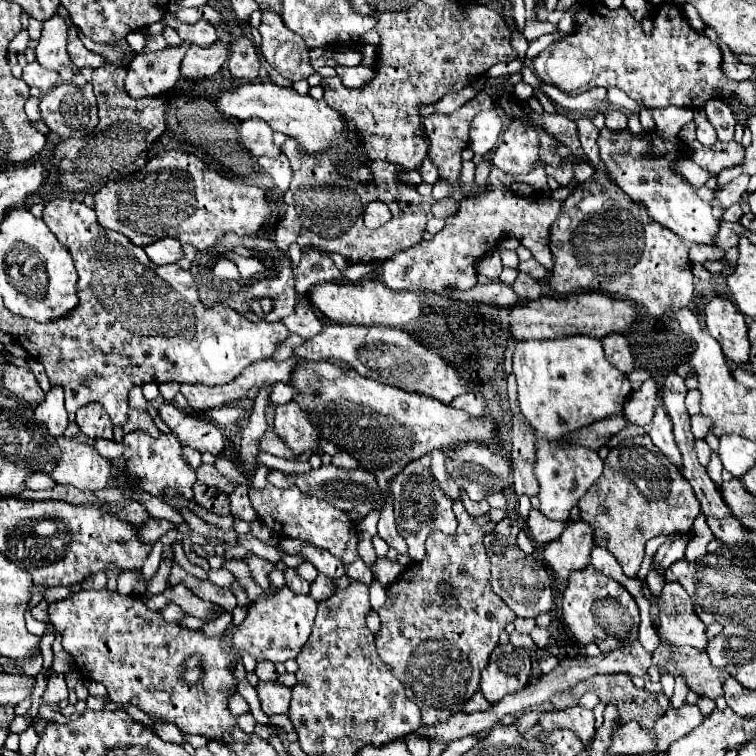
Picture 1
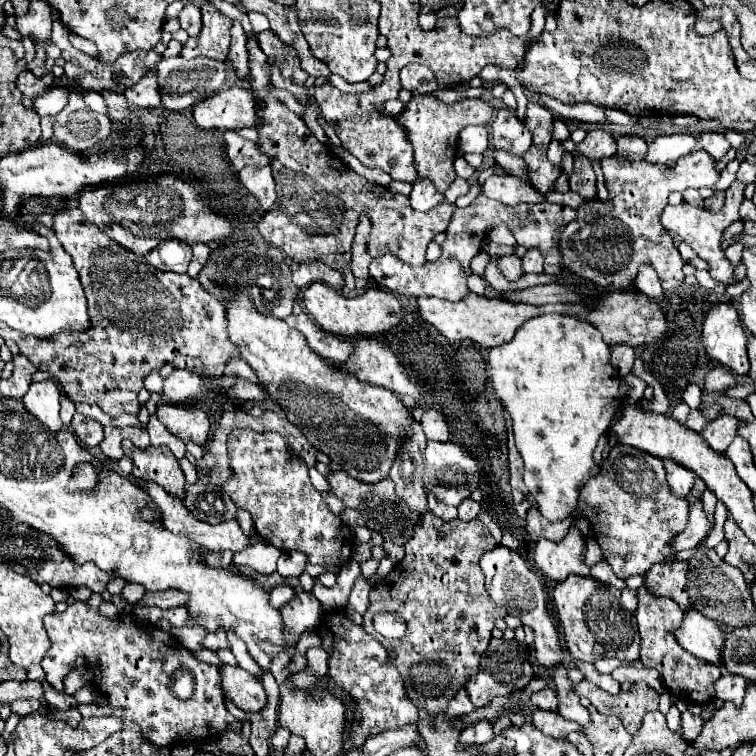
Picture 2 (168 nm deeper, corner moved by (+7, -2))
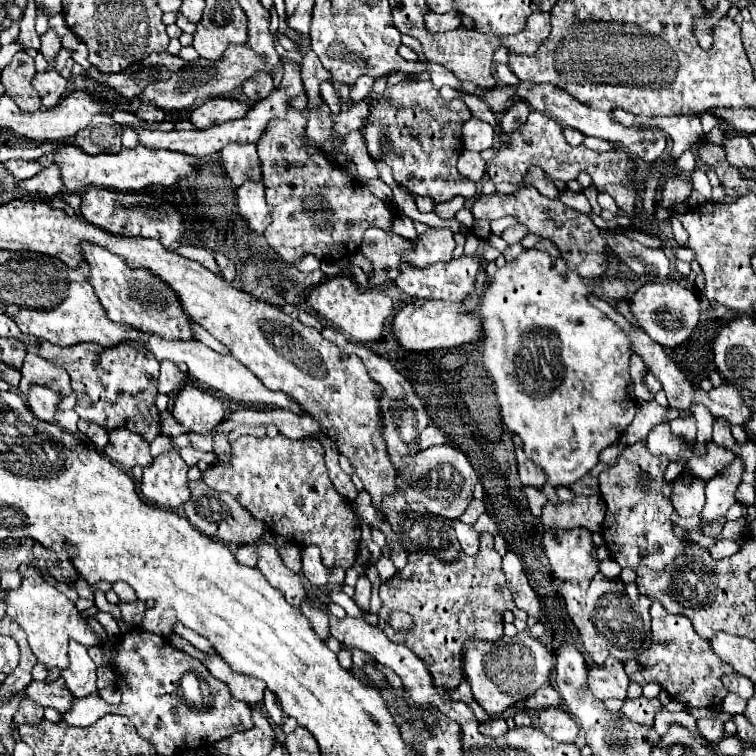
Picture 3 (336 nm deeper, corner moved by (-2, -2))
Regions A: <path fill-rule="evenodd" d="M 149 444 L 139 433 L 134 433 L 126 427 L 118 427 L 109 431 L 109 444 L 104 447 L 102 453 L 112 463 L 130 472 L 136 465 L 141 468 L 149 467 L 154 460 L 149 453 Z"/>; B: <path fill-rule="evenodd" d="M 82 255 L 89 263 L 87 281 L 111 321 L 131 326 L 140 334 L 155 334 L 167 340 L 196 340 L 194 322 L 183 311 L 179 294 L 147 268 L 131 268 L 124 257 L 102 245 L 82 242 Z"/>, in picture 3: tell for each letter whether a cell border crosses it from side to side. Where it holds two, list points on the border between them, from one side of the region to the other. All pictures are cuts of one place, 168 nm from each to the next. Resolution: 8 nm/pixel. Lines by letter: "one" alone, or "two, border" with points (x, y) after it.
A: one
B: one

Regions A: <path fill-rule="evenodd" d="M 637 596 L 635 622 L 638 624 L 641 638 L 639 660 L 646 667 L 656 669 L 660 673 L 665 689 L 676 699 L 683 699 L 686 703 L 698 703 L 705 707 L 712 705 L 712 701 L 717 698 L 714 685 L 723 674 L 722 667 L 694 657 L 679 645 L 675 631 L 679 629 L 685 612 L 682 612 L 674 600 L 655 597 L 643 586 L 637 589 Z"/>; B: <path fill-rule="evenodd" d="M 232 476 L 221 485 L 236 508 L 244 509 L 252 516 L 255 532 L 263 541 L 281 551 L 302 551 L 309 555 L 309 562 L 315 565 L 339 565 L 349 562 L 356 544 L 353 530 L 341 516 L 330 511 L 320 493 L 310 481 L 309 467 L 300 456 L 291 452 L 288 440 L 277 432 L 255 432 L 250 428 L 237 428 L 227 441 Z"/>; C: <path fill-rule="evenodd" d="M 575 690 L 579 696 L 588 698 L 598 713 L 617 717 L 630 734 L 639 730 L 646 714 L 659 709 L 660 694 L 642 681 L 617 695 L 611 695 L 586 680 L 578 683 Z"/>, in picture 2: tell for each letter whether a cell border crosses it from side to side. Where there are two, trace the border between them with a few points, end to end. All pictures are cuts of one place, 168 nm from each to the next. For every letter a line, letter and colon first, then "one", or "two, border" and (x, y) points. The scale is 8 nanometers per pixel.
A: one
B: one
C: one

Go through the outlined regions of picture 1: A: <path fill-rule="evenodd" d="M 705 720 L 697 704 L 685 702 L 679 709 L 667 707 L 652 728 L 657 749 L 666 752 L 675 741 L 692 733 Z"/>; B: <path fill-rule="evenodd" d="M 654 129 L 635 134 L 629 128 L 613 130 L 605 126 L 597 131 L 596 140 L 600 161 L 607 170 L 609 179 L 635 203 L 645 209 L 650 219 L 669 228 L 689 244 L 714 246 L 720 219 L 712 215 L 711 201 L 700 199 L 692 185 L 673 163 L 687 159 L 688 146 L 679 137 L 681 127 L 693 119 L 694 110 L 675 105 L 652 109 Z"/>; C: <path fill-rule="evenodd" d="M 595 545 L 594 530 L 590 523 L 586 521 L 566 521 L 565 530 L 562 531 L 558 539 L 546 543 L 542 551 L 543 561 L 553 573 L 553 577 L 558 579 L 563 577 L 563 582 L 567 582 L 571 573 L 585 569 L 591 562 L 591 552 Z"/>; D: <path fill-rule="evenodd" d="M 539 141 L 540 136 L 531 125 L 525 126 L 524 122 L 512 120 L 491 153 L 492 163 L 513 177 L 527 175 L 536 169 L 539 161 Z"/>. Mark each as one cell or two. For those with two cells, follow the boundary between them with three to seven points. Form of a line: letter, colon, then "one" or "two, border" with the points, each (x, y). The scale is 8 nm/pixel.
A: one
B: one
C: one
D: one

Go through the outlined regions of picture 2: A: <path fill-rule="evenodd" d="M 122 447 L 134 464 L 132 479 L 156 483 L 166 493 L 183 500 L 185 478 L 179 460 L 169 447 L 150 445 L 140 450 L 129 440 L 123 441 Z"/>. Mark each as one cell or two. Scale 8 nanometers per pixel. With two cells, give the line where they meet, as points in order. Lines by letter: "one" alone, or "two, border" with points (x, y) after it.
A: one

